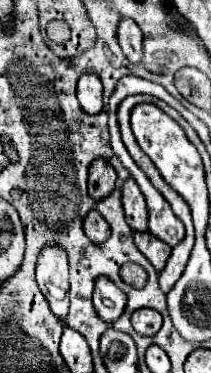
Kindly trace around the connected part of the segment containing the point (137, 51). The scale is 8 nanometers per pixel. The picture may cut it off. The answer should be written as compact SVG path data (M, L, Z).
M122 18L118 24L118 42L124 52L124 56L132 62L138 64L142 60L142 32L136 26L132 18Z

